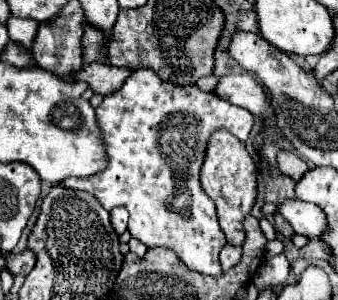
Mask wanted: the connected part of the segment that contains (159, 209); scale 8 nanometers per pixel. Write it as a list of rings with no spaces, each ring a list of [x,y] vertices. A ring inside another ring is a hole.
[[[139,68],[131,72],[131,76],[117,92],[105,96],[103,104],[95,110],[95,118],[101,140],[105,144],[109,166],[103,170],[103,174],[93,174],[93,178],[67,178],[63,184],[67,188],[85,190],[97,196],[97,200],[109,212],[117,206],[127,208],[129,232],[145,246],[163,246],[175,250],[175,254],[199,274],[223,274],[219,264],[219,250],[227,244],[227,240],[219,228],[215,204],[201,188],[199,172],[211,134],[223,128],[245,142],[253,126],[253,114],[233,106],[231,102],[223,102],[223,98],[217,98],[211,92],[201,92],[197,86],[173,86],[171,82],[163,82],[153,70]]]

